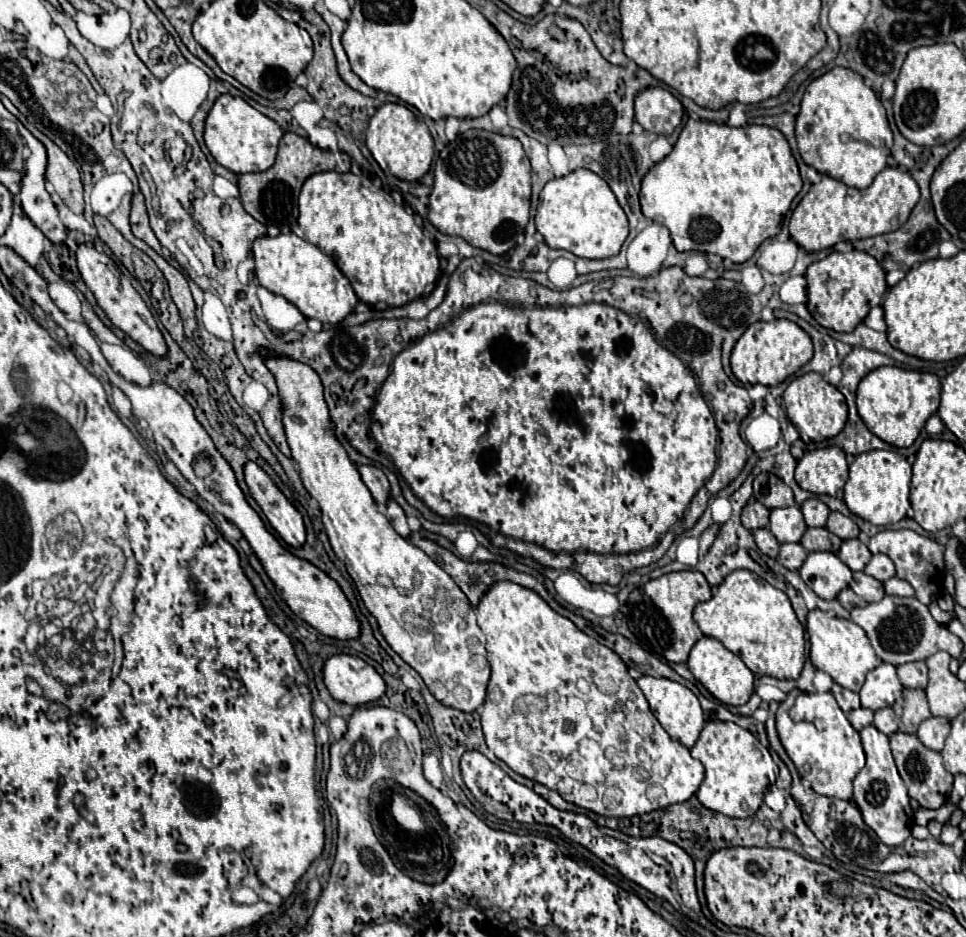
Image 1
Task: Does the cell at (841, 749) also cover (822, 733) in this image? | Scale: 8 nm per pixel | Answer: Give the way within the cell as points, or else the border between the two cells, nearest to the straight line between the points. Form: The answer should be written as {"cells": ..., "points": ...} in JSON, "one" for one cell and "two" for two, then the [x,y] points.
{"cells":"one","points":[[832,739]]}

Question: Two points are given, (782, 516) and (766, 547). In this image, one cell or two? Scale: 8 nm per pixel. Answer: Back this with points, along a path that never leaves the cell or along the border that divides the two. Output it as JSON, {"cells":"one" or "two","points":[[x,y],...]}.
{"cells":"two","points":[[768,528],[769,531],[771,531],[771,533],[773,533],[773,535],[777,538],[777,541],[780,544]]}

